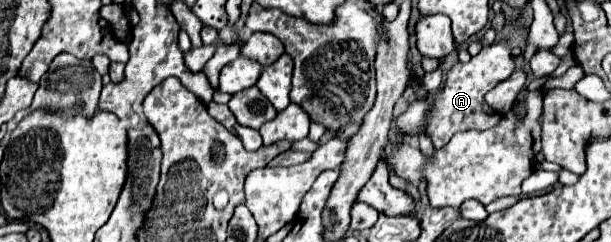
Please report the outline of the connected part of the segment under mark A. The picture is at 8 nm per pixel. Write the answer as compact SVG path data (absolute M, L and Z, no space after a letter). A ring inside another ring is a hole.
M491 44L483 48L477 56L473 56L467 64L457 62L445 78L445 84L439 92L433 94L433 104L427 106L425 100L415 100L409 104L409 108L395 120L397 128L407 136L417 136L419 132L425 132L433 138L433 146L441 148L445 146L455 132L463 130L487 130L495 126L501 120L501 114L491 110L487 102L483 100L485 92L491 90L497 82L511 76L515 64L511 58L511 50L503 44Z

